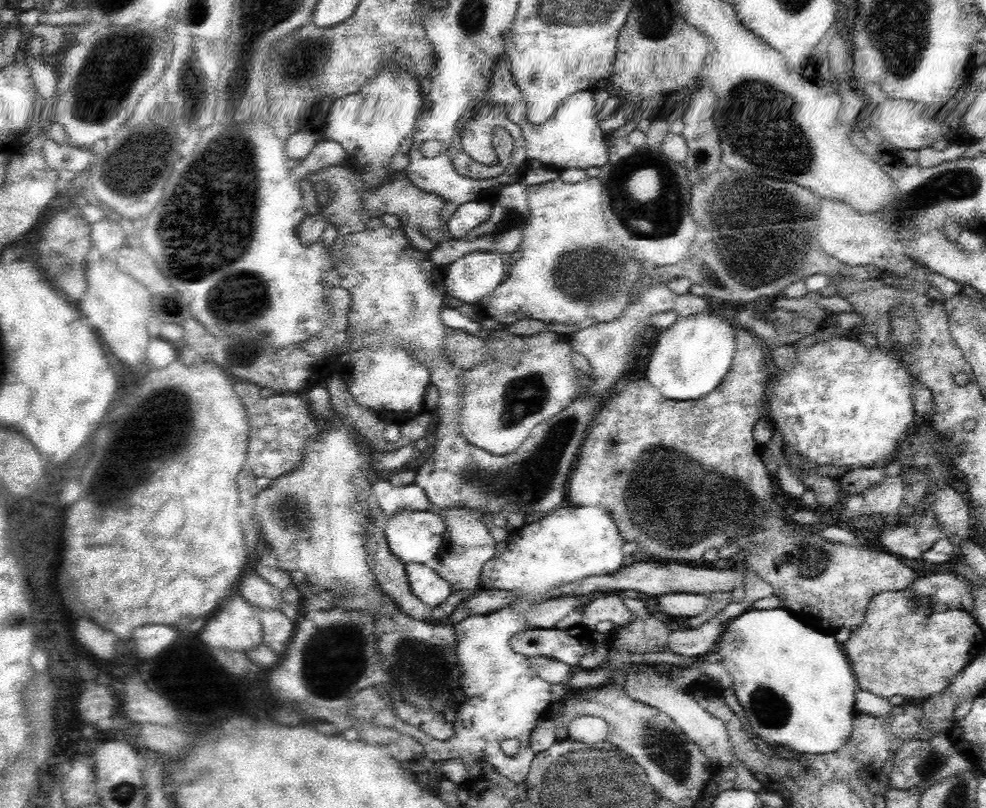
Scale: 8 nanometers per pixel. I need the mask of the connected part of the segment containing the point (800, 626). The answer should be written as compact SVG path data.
M782 608L748 610L726 624L726 630L720 634L718 644L714 646L714 650L724 656L722 664L734 680L734 692L738 694L740 706L744 708L744 712L750 712L748 720L754 732L764 742L776 746L776 750L782 748L784 752L824 756L838 752L838 748L842 748L852 736L854 716L858 714L856 696L862 688L858 686L852 664L834 638L834 632L818 630L820 628L816 624L806 624L806 620L800 620Z

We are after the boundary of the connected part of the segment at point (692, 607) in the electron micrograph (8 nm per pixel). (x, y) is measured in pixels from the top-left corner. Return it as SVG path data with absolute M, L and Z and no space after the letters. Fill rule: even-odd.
M668 592L668 594L660 594L656 608L664 612L664 616L668 618L676 618L676 616L694 618L706 612L708 606L710 606L708 596L694 592Z

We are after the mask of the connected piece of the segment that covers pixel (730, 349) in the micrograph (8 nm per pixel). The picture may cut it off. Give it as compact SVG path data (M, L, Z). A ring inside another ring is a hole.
M698 312L678 318L670 328L664 328L646 356L646 380L658 388L668 400L698 400L714 392L730 372L736 354L736 322L718 312Z

